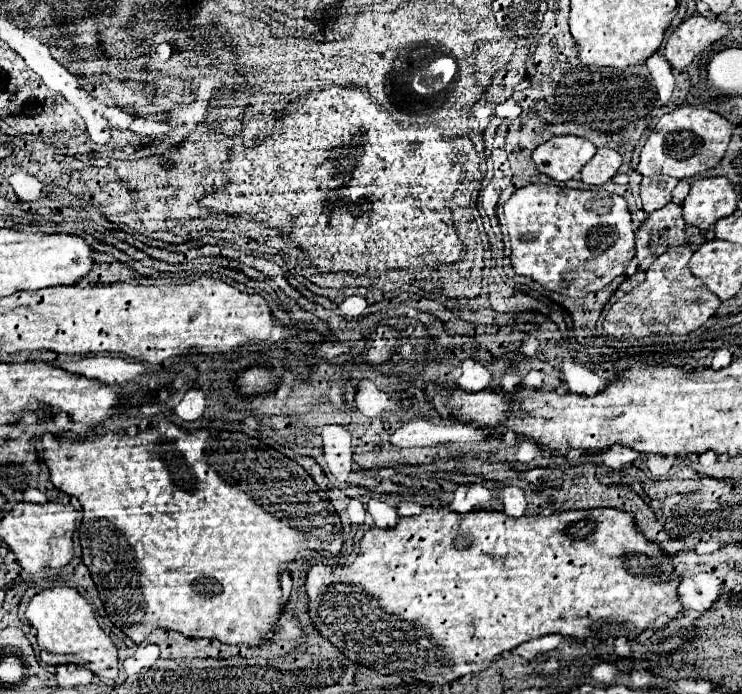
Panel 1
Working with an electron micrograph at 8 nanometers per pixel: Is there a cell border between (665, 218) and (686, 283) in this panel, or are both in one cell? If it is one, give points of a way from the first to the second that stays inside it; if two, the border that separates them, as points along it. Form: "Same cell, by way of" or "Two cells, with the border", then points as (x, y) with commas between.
Two cells, with the border (646, 271), (669, 248), (682, 246), (691, 248), (694, 251)

